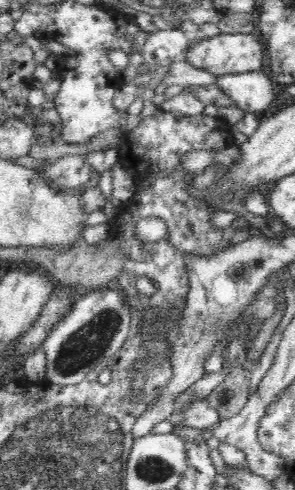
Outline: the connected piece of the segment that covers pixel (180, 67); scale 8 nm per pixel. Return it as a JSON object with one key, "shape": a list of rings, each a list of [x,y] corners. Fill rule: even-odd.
{"shape":[[[172,62],[165,74],[161,77],[160,83],[164,88],[169,86],[210,86],[216,82],[216,75],[195,68],[186,62]]]}

